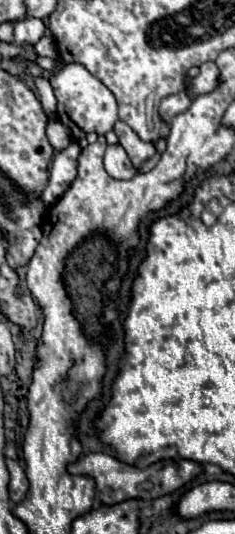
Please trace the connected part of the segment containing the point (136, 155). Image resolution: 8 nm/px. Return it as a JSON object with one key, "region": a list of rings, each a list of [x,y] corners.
{"region":[[[116,121],[114,123],[114,129],[112,129],[118,139],[120,139],[120,145],[126,149],[130,161],[134,163],[134,167],[140,167],[142,163],[146,163],[154,153],[154,145],[152,143],[144,143],[124,121]]]}

